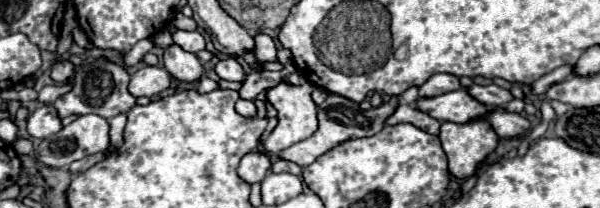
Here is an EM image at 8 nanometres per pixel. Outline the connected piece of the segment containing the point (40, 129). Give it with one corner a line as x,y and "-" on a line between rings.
41,106
27,118
27,130
33,138
47,138
61,130
61,120
53,106

